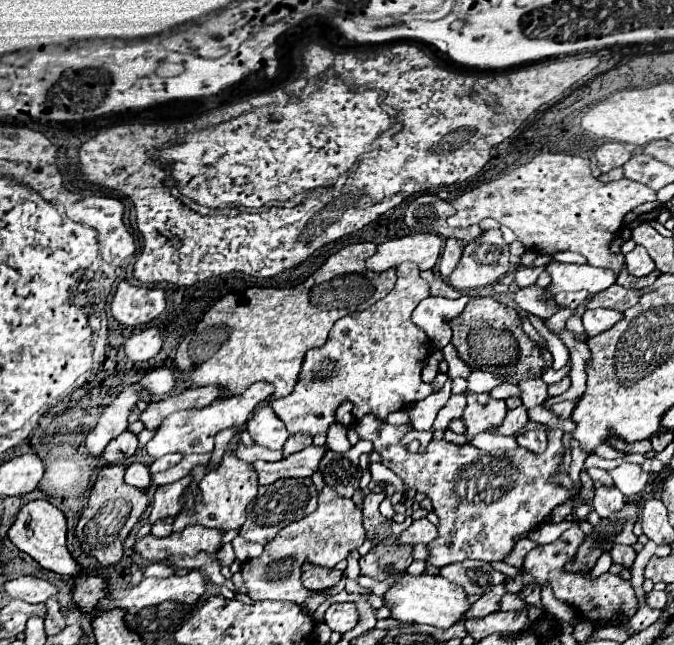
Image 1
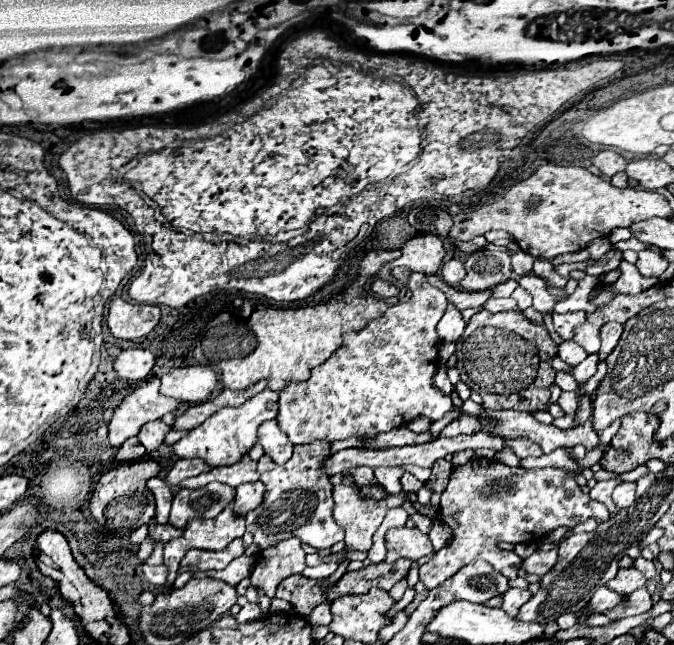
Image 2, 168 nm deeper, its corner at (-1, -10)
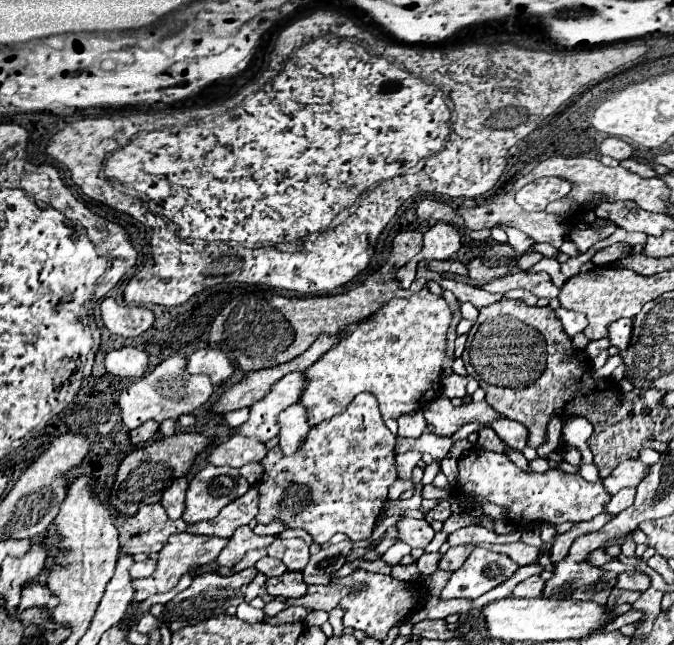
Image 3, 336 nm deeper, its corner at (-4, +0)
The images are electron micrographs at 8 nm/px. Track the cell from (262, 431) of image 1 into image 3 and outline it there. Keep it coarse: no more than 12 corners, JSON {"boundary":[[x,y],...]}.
{"boundary":[[292,405],[278,417],[280,449],[296,453],[310,425],[306,407]]}

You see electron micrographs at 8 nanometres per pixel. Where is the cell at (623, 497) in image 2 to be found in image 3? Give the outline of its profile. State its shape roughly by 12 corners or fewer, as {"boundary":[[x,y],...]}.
{"boundary":[[632,487],[612,495],[604,511],[618,515],[634,503]]}

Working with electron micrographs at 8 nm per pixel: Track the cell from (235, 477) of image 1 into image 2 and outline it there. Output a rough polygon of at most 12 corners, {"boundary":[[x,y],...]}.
{"boundary":[[233,501],[213,519],[191,519],[165,543],[173,585],[189,549],[225,549],[243,537],[245,517]]}

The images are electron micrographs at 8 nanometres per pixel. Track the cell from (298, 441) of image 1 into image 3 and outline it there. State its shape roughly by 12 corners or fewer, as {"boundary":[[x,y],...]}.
{"boundary":[[376,397],[262,459],[256,521],[368,539],[398,479]]}

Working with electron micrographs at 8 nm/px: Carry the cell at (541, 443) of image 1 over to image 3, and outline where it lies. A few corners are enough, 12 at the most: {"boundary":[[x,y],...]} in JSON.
{"boundary":[[506,417],[490,427],[514,449],[524,449],[528,429]]}

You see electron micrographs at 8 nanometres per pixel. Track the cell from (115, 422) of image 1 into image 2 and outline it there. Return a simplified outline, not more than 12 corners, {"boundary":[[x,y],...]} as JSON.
{"boundary":[[159,379],[145,381],[115,409],[111,447],[139,427],[177,409],[159,393]]}

